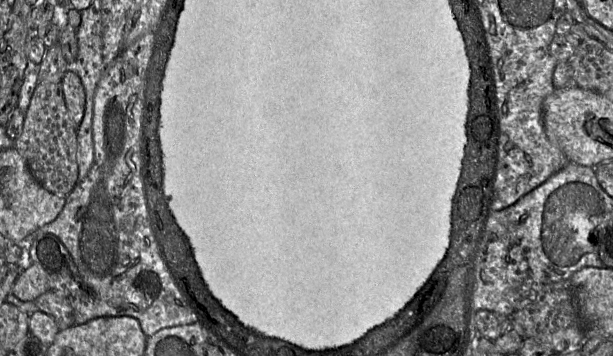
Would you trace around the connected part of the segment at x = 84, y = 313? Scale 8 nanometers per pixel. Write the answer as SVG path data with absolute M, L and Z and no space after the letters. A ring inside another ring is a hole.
M144 34L106 68L94 95L93 165L87 176L66 196L57 218L16 243L27 261L36 235L55 235L67 249L83 285L78 294L68 298L74 325L100 317L127 316L139 322L147 338L161 329L198 321L158 253L143 197L140 121L144 75L152 42L153 34Z

